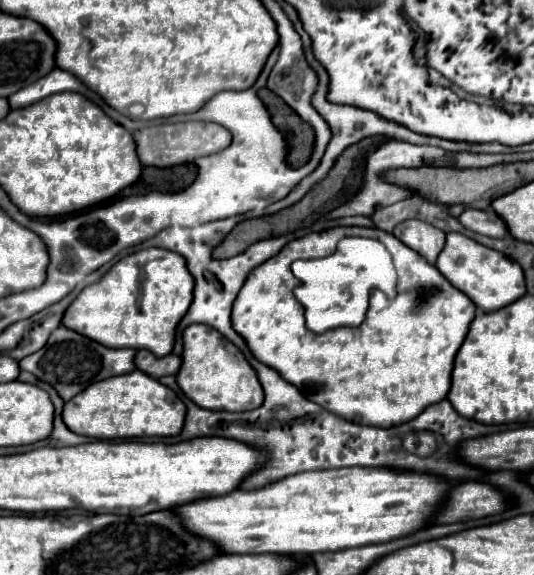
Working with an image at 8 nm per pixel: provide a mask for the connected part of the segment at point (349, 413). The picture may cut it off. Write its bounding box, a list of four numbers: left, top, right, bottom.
[231,227,473,427]

